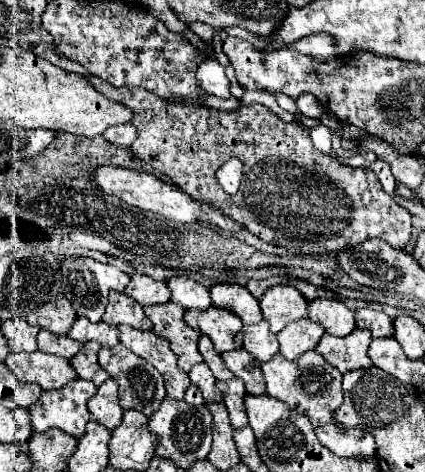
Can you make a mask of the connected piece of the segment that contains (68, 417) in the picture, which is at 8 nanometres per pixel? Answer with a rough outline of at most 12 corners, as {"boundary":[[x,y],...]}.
{"boundary":[[74,379],[28,409],[34,431],[82,437],[98,387]]}

